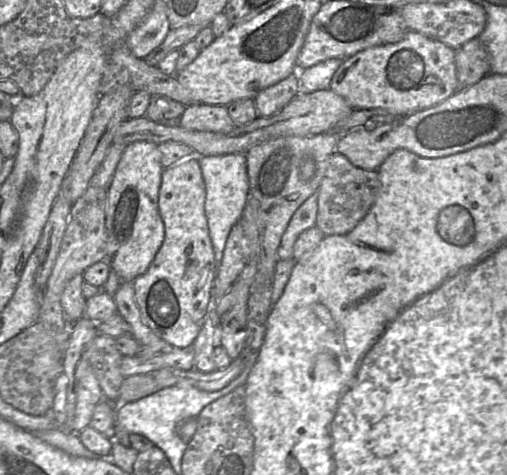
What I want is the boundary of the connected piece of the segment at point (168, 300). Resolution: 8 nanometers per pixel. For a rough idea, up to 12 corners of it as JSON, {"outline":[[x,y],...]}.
{"outline":[[199,159],[163,170],[165,239],[133,282],[143,322],[193,344],[218,267]]}

